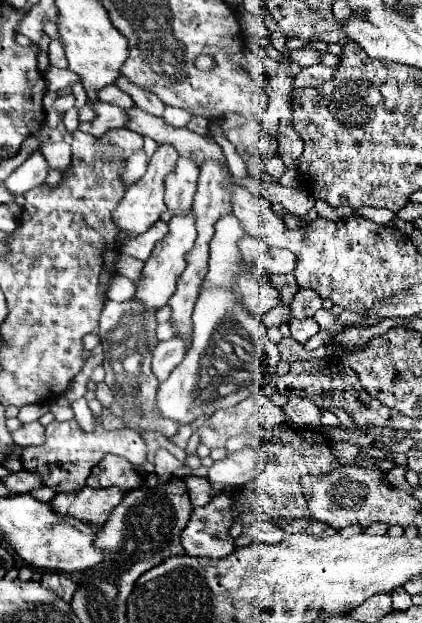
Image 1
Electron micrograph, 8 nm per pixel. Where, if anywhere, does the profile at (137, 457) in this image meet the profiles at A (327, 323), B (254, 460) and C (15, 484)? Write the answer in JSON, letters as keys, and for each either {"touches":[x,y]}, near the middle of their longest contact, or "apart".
{"A":"apart","B":"apart","C":{"touches":[36,472]}}

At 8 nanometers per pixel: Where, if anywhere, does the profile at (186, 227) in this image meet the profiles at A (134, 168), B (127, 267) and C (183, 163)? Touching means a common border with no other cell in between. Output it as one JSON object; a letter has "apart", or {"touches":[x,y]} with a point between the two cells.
{"A":"apart","B":{"touches":[141,273]},"C":{"touches":[182,210]}}

